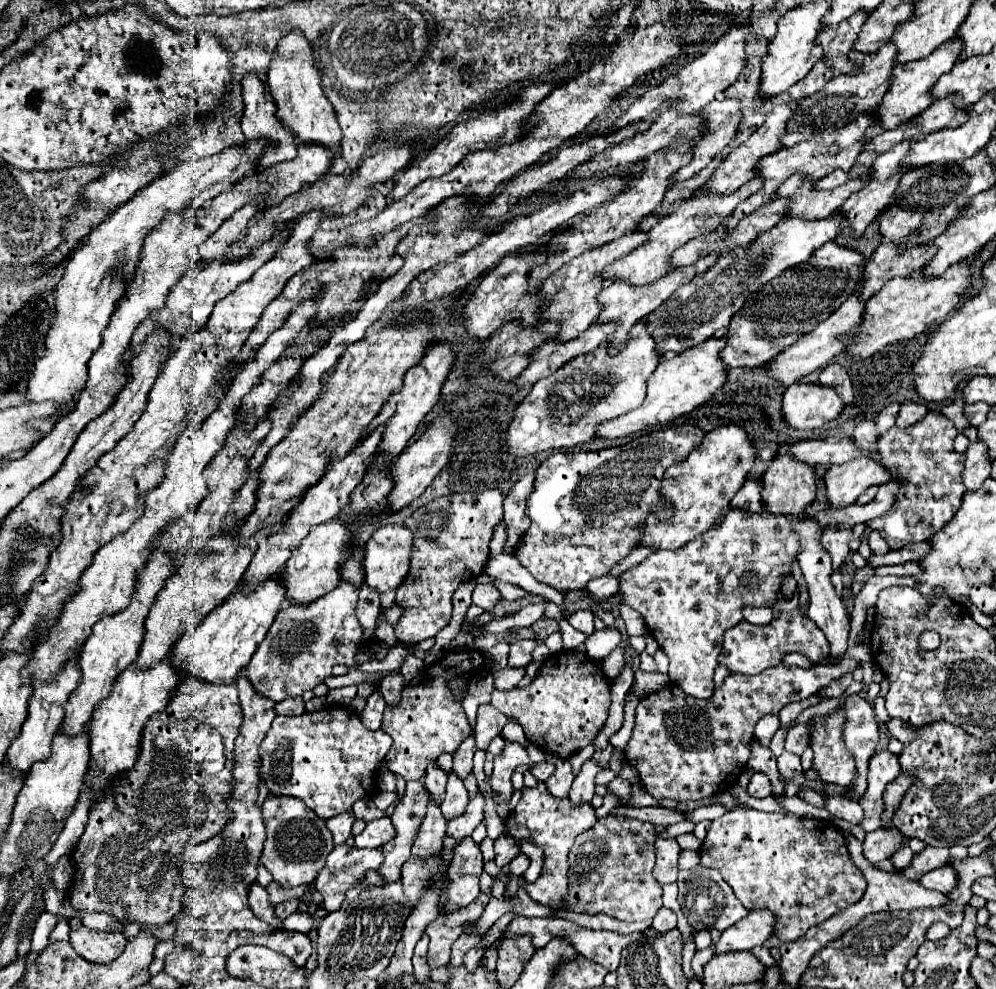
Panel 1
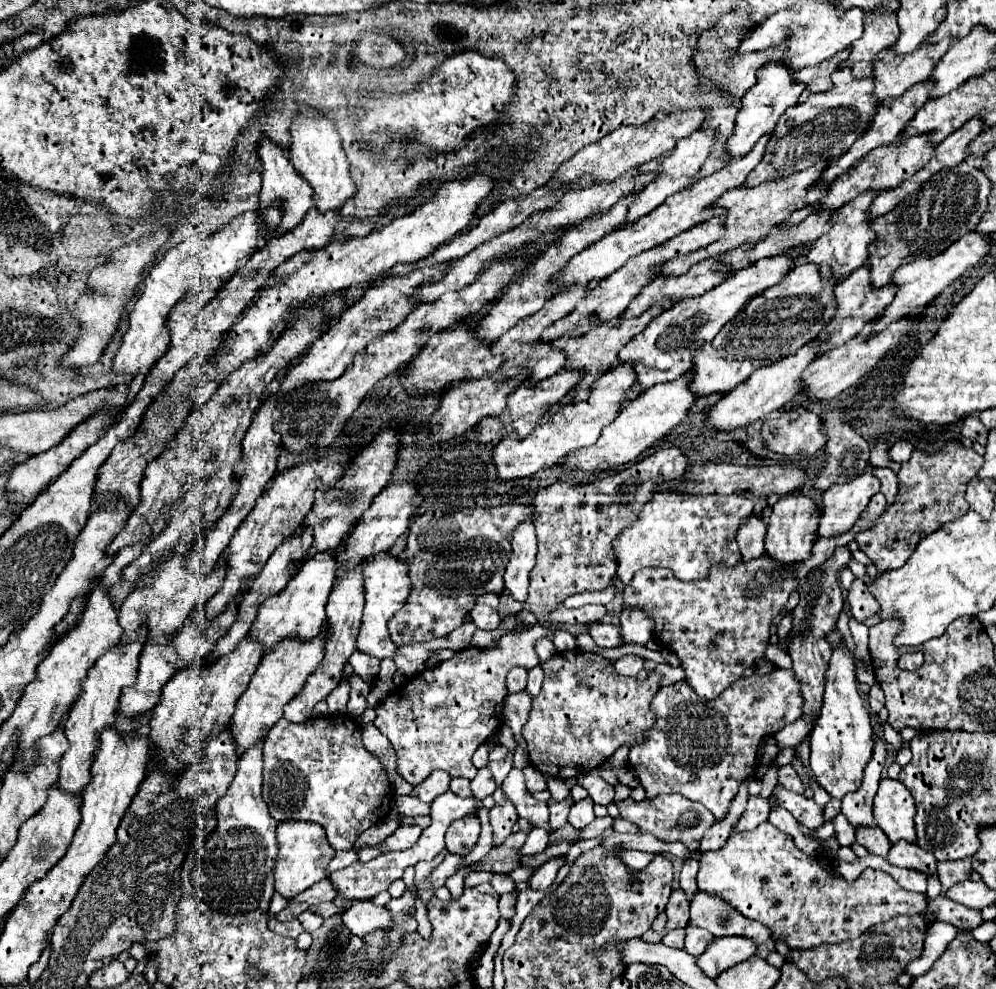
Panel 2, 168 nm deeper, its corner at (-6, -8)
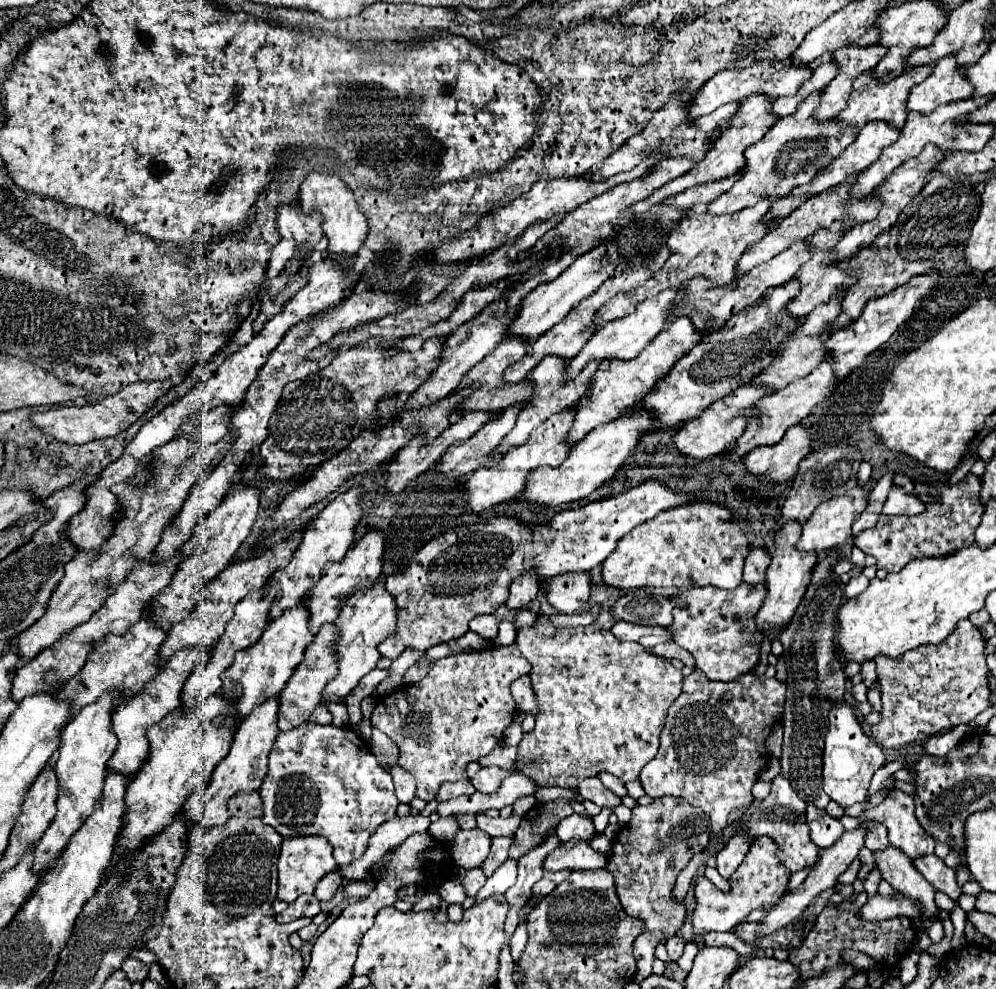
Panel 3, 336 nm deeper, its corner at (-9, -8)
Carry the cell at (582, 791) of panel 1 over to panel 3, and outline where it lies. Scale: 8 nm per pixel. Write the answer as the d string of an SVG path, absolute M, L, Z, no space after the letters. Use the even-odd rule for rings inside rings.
M573 813L571 817L563 819L563 821L557 825L555 835L561 839L561 843L567 843L567 841L571 841L571 839L589 841L589 839L595 835L593 821L591 821L591 817L583 817L583 815Z

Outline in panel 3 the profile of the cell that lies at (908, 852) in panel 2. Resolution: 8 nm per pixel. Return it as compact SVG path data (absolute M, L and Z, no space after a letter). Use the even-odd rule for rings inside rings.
M927 855L927 857L919 857L919 861L913 861L915 867L919 869L919 873L941 893L949 895L953 901L957 901L961 897L961 887L957 885L957 873L955 869L947 867L937 855Z

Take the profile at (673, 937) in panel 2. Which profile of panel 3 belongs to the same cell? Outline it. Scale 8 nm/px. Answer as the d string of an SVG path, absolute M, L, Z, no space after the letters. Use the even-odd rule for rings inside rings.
M675 935L675 937L671 937L665 945L667 945L667 953L669 953L669 957L671 957L673 961L677 961L677 959L681 957L681 953L683 953L683 945L685 945L685 941L683 941L679 935Z

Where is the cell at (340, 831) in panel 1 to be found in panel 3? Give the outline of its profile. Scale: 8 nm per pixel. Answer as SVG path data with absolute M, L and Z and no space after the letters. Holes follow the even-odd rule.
M335 871L335 873L329 873L327 877L323 877L323 879L319 881L319 885L317 885L317 889L315 889L315 897L317 897L319 901L329 901L329 899L333 899L333 895L335 895L337 889L341 887L341 883L343 883L343 879L339 877L337 871Z

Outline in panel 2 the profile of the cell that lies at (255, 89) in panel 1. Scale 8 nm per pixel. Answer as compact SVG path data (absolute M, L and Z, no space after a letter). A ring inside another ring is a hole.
M262 137L258 143L258 163L262 165L262 191L260 191L260 205L270 205L272 201L276 201L276 197L284 197L284 221L280 223L280 229L276 233L286 233L288 229L294 229L296 223L300 223L300 217L304 217L304 213L314 207L310 203L312 199L312 187L306 183L306 179L292 167L292 163L288 161L288 151L284 151L278 143L274 143L268 137Z

